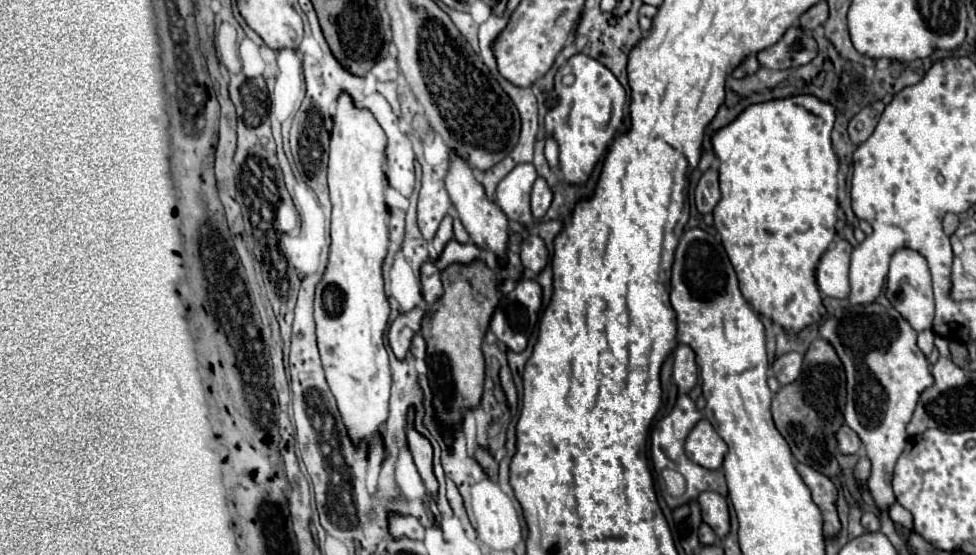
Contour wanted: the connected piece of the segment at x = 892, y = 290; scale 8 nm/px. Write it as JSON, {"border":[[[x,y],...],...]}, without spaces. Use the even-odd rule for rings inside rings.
{"border":[[[901,247],[901,251],[893,253],[889,275],[887,275],[887,299],[891,305],[911,323],[915,331],[931,329],[935,317],[935,303],[933,303],[933,289],[931,289],[931,275],[925,263],[925,257],[919,251],[909,251]]]}

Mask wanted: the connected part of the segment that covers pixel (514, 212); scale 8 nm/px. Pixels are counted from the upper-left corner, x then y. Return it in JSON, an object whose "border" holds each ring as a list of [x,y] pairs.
{"border":[[[531,163],[517,165],[499,185],[495,203],[503,209],[507,219],[521,223],[525,229],[533,227],[531,213],[531,185],[537,179],[537,171]]]}

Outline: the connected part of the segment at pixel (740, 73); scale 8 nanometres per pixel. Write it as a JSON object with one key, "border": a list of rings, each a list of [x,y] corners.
{"border":[[[749,55],[735,71],[733,71],[733,77],[735,79],[743,79],[745,75],[753,75],[753,71],[759,69],[759,63],[757,63],[757,57],[755,55]]]}

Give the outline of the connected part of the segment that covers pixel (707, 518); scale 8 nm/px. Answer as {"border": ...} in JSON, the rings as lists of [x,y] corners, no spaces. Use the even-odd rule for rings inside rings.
{"border":[[[715,491],[701,493],[697,501],[701,505],[703,521],[707,525],[711,525],[711,529],[717,533],[719,539],[723,539],[729,533],[729,507],[727,507],[727,501]]]}

